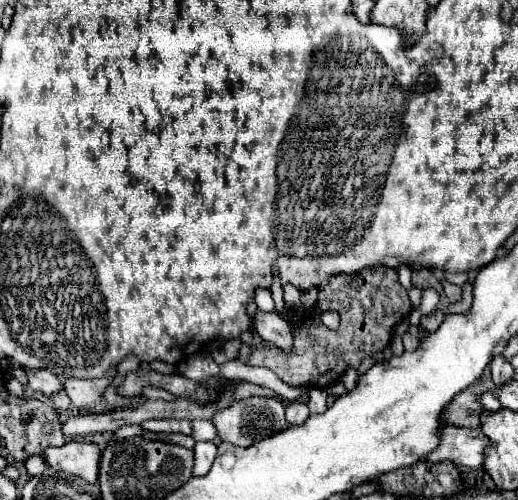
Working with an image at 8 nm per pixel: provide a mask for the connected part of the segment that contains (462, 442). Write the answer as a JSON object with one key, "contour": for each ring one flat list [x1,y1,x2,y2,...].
{"contour":[[445,426,441,432,441,444,433,454,429,454,429,462,453,462,457,466,481,468,485,458,485,448,489,446,489,438,481,430,469,430,461,426]]}

